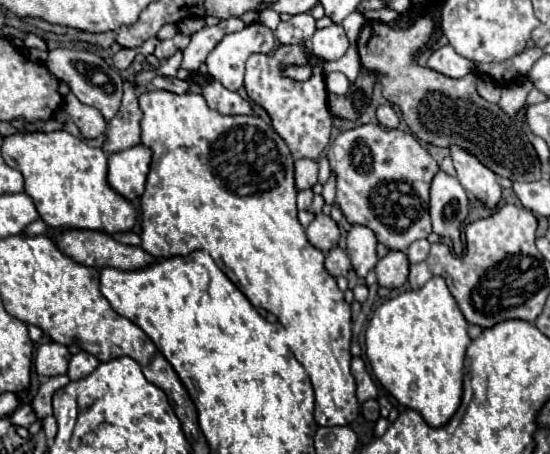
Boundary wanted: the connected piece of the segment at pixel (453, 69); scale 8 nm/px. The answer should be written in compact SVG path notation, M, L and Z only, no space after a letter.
M450 45L440 47L438 51L434 51L428 59L428 67L446 75L446 77L466 77L468 73L474 71L474 63L462 55L458 55Z

